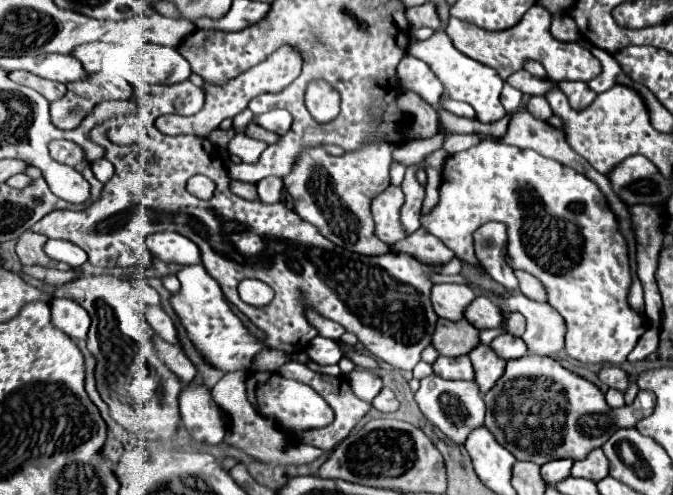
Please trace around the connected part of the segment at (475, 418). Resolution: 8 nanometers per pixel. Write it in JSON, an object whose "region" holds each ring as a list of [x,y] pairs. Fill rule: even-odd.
{"region":[[[431,374],[421,380],[419,390],[415,392],[415,400],[425,414],[429,422],[433,422],[445,436],[449,436],[455,442],[465,442],[469,432],[483,424],[485,418],[485,402],[483,394],[479,392],[479,386],[475,382],[463,382],[463,380],[443,380],[437,374]]]}

